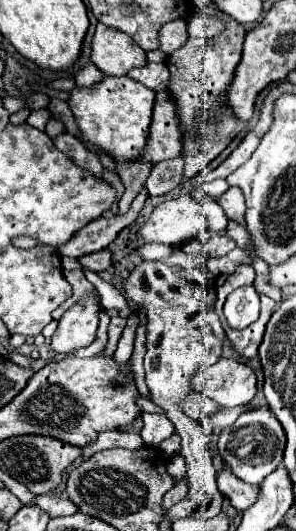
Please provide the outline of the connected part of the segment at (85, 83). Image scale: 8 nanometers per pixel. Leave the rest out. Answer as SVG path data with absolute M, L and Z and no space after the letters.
M89 63L87 67L83 67L83 69L75 75L75 85L79 85L79 87L93 87L93 85L99 83L103 77L105 77L105 75L103 75L93 63Z

